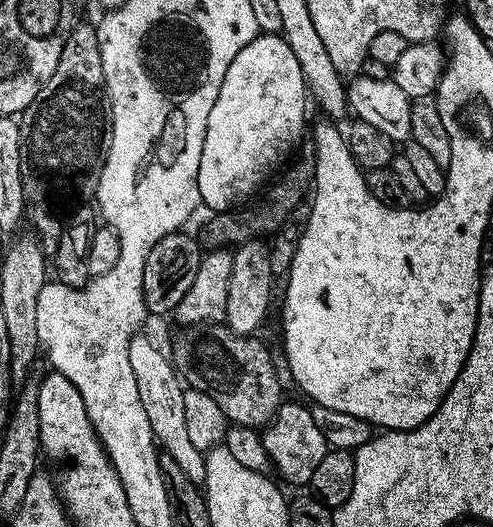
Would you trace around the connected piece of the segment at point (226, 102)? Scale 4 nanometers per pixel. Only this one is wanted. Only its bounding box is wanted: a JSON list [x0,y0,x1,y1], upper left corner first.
[198,34,306,213]

